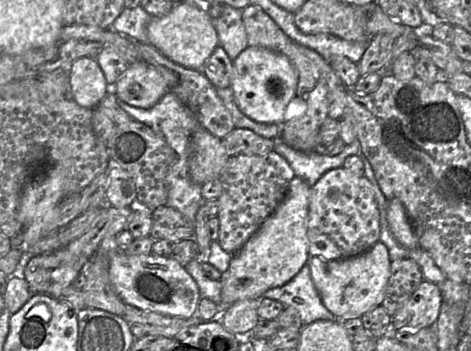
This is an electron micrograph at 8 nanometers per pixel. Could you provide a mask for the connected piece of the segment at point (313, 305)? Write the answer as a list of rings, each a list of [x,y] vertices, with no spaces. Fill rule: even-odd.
[[[308,263],[290,281],[267,290],[263,297],[279,301],[284,308],[296,309],[303,325],[317,320],[338,320],[322,303],[311,279]]]

